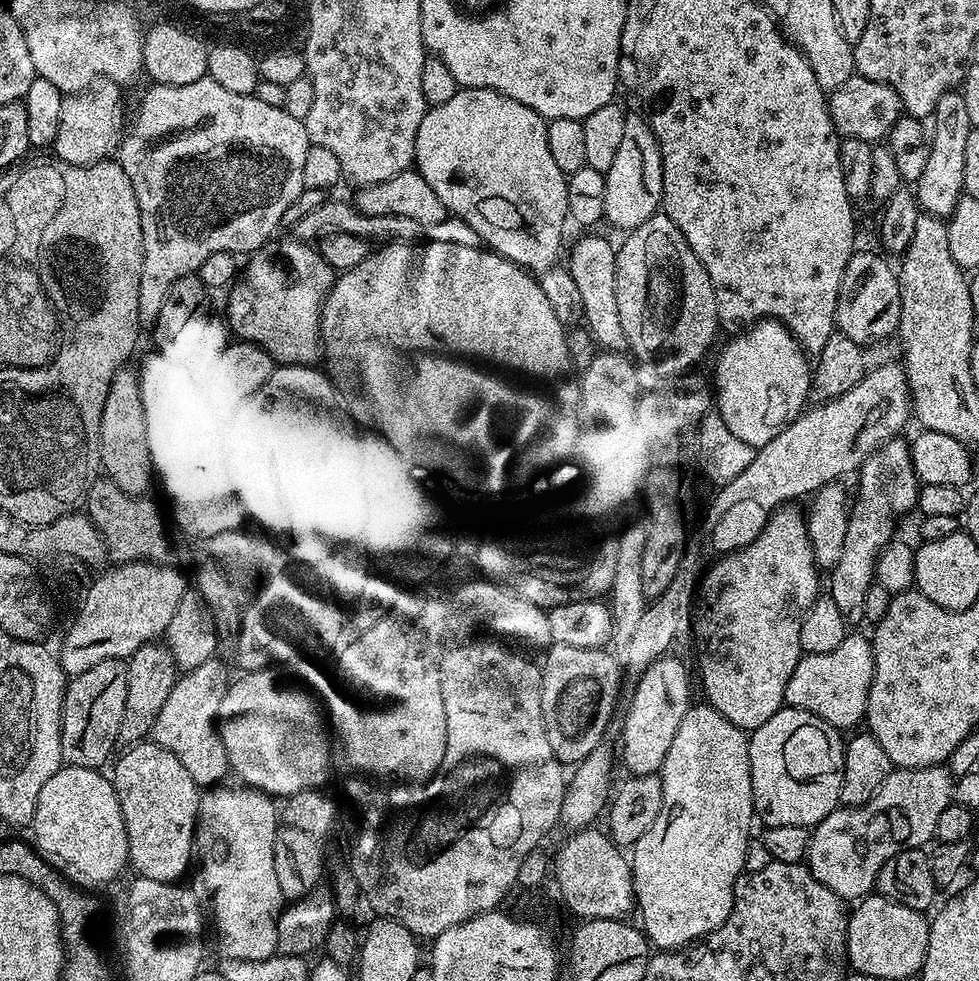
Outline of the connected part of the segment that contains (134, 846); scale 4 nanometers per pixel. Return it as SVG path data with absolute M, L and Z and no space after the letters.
M141 742L125 747L123 751L111 765L110 779L126 822L131 867L136 867L136 872L146 879L179 881L179 876L187 868L189 871L194 860L201 789L194 778L190 778L182 762L161 744Z

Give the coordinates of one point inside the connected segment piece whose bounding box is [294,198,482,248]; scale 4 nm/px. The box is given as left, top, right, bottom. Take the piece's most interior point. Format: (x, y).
(380, 229)

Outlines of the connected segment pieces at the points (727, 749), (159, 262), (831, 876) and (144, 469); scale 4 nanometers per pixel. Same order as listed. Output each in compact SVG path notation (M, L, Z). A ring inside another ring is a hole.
M701 702L697 708L696 705L689 707L688 712L682 718L682 726L678 726L678 734L674 734L674 742L670 742L670 754L666 754L666 762L660 767L658 775L664 784L662 810L658 814L654 826L650 826L650 830L646 834L642 834L642 838L638 838L636 844L631 845L630 863L632 881L636 890L636 904L638 912L640 908L641 918L644 919L643 931L657 949L675 950L703 940L704 937L710 935L711 932L716 932L724 925L736 897L736 879L744 872L744 859L748 853L749 843L754 836L752 833L754 809L752 806L752 779L750 778L750 750L745 729L734 726L734 722L727 720L720 711L707 702Z
M207 78L186 85L153 83L151 87L152 89L145 94L144 101L140 104L140 113L137 114L136 121L133 124L131 121L130 131L118 145L118 163L122 166L122 170L126 170L126 178L130 178L130 186L134 186L134 198L138 198L138 214L142 218L144 257L142 258L142 282L138 282L138 318L144 326L155 324L158 310L162 310L162 302L170 286L174 286L178 278L199 273L202 262L206 262L210 254L219 252L251 254L271 241L268 239L275 234L276 228L281 227L282 214L286 214L290 202L294 202L294 198L298 198L298 194L304 192L302 169L306 167L306 150L310 147L308 131L299 115L291 116L287 107L269 106L266 102L259 100L255 94L251 96L230 94L230 90L218 86L218 82Z
M944 766L923 769L922 776L924 780L889 778L884 781L880 791L874 794L874 798L870 798L870 802L859 804L857 808L837 806L821 824L811 829L812 846L806 863L814 878L822 882L822 886L834 890L834 894L838 894L845 902L859 901L875 889L878 874L882 866L886 866L886 862L890 862L898 853L908 848L924 848L927 840L935 837L938 818L954 800L954 777Z
M117 371L106 394L106 406L102 406L100 423L100 467L103 475L128 496L143 497L148 483L153 483L154 473L150 462L150 450L146 446L146 428L142 414L142 398L135 371Z

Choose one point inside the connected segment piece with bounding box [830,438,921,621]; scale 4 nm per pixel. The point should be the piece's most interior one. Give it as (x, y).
(889, 488)

